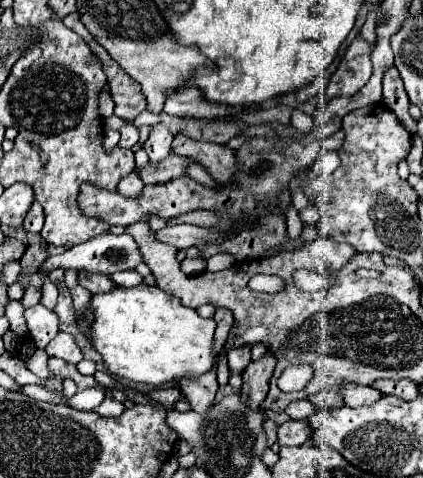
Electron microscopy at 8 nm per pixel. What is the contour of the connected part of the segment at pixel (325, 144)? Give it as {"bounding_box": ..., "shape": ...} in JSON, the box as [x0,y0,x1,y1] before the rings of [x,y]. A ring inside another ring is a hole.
{"bounding_box":[322,131,344,151],"shape":[[[336,131],[334,135],[330,135],[330,137],[326,137],[326,139],[322,141],[322,151],[326,151],[326,149],[338,151],[338,149],[342,147],[342,141],[344,141],[344,133],[342,133],[342,131]]]}

